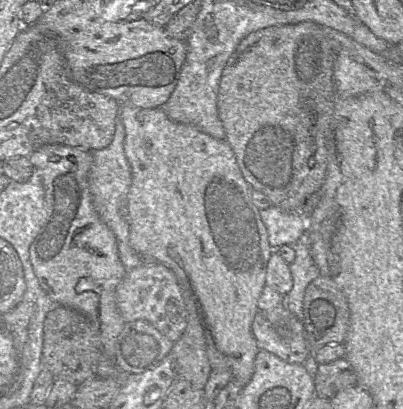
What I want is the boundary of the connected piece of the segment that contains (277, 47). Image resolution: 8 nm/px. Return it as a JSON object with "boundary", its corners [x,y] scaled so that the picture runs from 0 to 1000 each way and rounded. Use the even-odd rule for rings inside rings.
{"boundary":[[[772,51],[737,59],[682,61],[630,76],[605,90],[563,149],[551,176],[541,225],[543,286],[553,303],[558,342],[578,364],[600,428],[620,457],[658,474],[690,506],[712,518],[749,518],[774,482],[792,474],[809,435],[816,391],[816,345],[826,333],[829,271],[836,244],[836,222],[829,196],[829,156],[836,127],[804,88],[801,64]]]}

